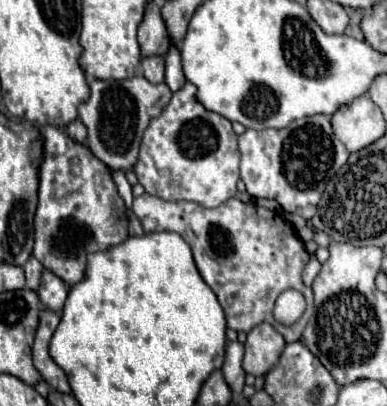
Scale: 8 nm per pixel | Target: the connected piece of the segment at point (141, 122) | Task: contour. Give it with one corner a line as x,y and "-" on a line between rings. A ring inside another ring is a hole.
143,75
125,81
99,81
89,79
89,99
79,105
79,119
87,127
87,147
91,153
111,169
131,169
139,153
139,141
151,117
163,111
171,99
171,89
165,83
149,83

